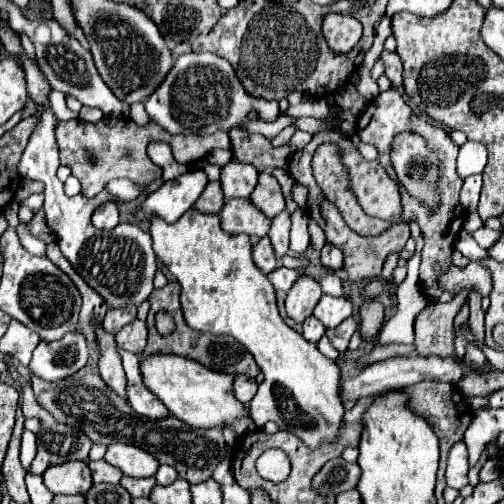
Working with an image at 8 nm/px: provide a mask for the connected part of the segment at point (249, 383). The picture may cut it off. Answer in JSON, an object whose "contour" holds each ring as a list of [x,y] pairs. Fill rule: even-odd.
{"contour":[[[234,376],[234,398],[242,404],[248,404],[254,394],[258,390],[258,384],[254,378],[248,378],[248,376]]]}

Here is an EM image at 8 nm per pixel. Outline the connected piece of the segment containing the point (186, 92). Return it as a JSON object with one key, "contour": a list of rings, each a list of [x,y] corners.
{"contour":[[[182,54],[176,58],[174,68],[170,70],[170,74],[166,76],[166,80],[160,84],[160,88],[146,100],[146,110],[150,114],[150,118],[154,122],[158,122],[162,128],[166,128],[172,134],[214,134],[216,130],[230,130],[230,128],[238,128],[240,122],[248,120],[248,112],[256,110],[256,98],[250,96],[244,86],[240,84],[240,80],[234,74],[234,68],[230,66],[230,62],[222,60],[218,54]]]}

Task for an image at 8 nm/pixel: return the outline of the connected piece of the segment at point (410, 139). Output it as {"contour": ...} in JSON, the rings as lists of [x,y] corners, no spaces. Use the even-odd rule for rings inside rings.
{"contour":[[[402,132],[392,142],[392,166],[398,174],[398,182],[406,188],[406,192],[416,198],[424,208],[434,212],[438,208],[438,180],[440,180],[440,168],[438,168],[438,156],[434,150],[422,140],[422,136],[414,132]]]}

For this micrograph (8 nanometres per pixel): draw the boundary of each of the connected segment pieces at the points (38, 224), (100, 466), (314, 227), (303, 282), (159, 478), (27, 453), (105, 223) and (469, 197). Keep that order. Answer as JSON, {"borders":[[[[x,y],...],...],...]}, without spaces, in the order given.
{"borders":[[[[43,209],[35,214],[34,218],[29,222],[28,227],[32,235],[41,239],[46,244],[54,241],[54,236],[46,224]]],[[[92,460],[90,464],[90,470],[92,470],[92,478],[94,482],[110,482],[110,484],[118,484],[120,478],[122,478],[122,472],[114,466],[110,466],[108,462],[104,460]]],[[[312,218],[308,221],[308,231],[310,234],[310,244],[316,250],[321,250],[326,242],[326,237],[323,230]]],[[[302,274],[298,278],[298,284],[294,284],[286,296],[286,314],[296,324],[302,324],[308,316],[312,316],[320,298],[322,298],[320,284]]],[[[160,466],[158,472],[156,472],[156,482],[164,484],[164,486],[168,486],[170,482],[174,482],[176,478],[178,478],[178,474],[176,474],[176,470],[172,466]]],[[[24,430],[22,434],[22,450],[20,450],[20,460],[22,460],[22,466],[28,470],[32,460],[36,456],[36,436],[28,430]]],[[[106,202],[100,208],[96,208],[92,214],[92,224],[98,230],[112,230],[114,226],[118,226],[118,206]]],[[[470,176],[464,180],[462,192],[460,192],[460,202],[468,212],[474,212],[478,206],[478,198],[480,198],[480,190],[482,190],[482,176]]]]}

